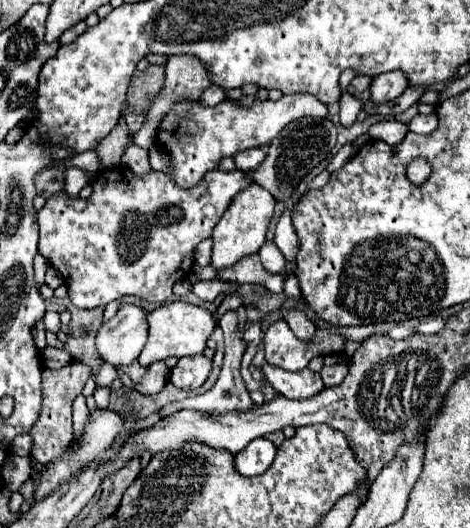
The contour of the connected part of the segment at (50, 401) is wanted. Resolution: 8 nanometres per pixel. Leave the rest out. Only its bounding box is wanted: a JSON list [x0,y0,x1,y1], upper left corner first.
[31,363,91,463]

